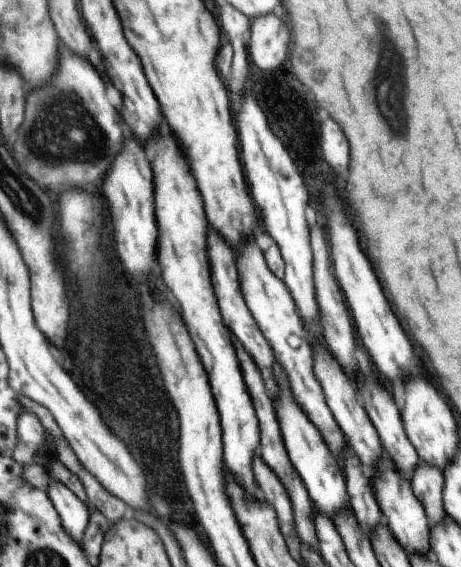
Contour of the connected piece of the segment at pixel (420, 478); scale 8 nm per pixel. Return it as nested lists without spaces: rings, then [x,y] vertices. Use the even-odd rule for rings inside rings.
[[[419,460],[410,474],[413,496],[421,503],[429,526],[437,524],[445,515],[442,505],[442,471]]]

